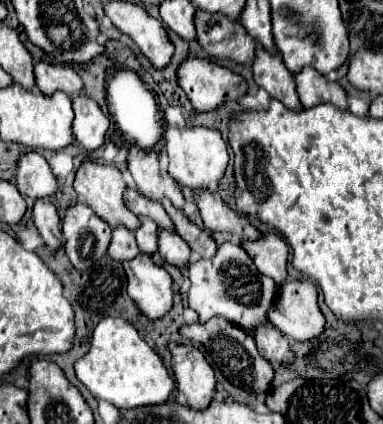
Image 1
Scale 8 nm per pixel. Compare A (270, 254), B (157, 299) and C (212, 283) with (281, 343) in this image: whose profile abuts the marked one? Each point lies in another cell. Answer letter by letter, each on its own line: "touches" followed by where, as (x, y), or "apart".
A: apart
B: apart
C: touches (258, 323)

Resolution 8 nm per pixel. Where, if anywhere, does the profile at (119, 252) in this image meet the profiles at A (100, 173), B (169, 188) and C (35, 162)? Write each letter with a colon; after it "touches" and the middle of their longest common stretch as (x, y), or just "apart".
A: touches (123, 226)
B: apart
C: apart

